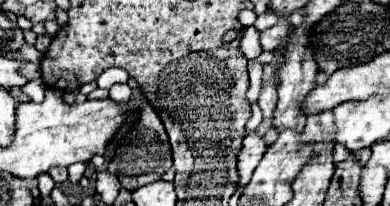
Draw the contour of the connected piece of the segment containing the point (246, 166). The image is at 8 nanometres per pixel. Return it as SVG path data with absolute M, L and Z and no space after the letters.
M251 131L243 139L243 149L239 151L239 187L247 185L247 181L251 179L251 175L253 175L255 167L259 165L265 151L267 151L265 139L259 137L257 131Z

